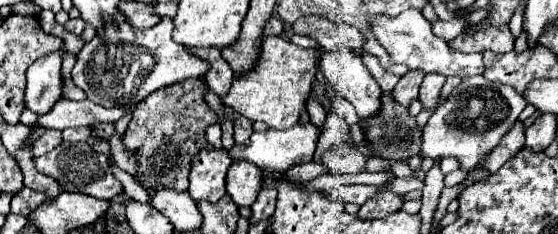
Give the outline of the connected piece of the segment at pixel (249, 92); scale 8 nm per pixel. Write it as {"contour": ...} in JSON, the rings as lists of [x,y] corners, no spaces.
{"contour":[[[263,36],[261,58],[255,64],[255,70],[239,80],[233,80],[229,94],[221,100],[235,112],[251,120],[261,120],[269,128],[291,128],[307,110],[307,100],[315,90],[317,68],[323,54],[325,50],[321,48],[299,48],[279,36]]]}

